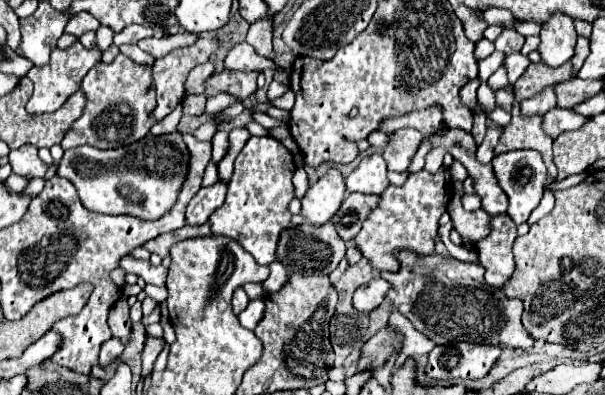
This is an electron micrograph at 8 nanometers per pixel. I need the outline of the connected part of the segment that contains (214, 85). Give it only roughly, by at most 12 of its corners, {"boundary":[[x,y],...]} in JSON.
{"boundary":[[224,70],[206,80],[206,96],[248,98],[260,72]]}

